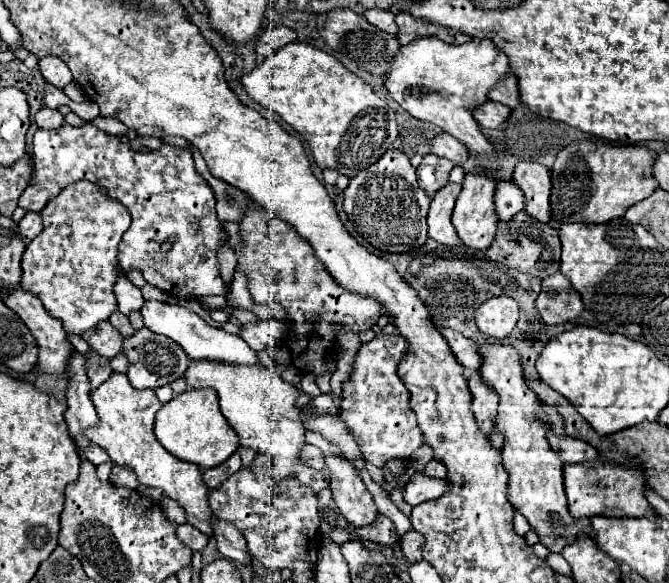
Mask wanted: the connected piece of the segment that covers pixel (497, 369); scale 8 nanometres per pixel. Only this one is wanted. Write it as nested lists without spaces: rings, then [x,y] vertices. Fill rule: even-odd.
[[[485,344],[481,348],[481,354],[483,366],[479,374],[499,394],[499,414],[495,418],[495,428],[505,434],[501,452],[503,468],[509,474],[509,498],[513,508],[529,520],[531,528],[539,536],[539,542],[551,552],[561,552],[579,536],[589,536],[591,540],[595,540],[595,530],[591,528],[589,518],[575,520],[569,514],[563,488],[563,462],[559,460],[559,456],[555,456],[547,442],[547,432],[551,430],[551,426],[535,420],[535,410],[541,408],[541,402],[523,378],[517,350],[511,346]]]

